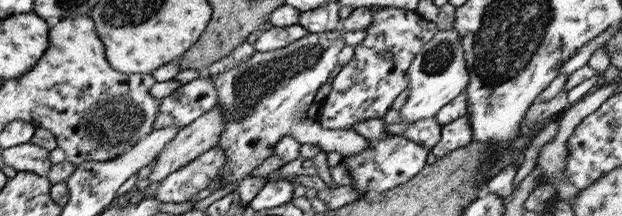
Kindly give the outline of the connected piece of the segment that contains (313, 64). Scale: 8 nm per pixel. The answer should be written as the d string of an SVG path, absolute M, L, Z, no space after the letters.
M342 29L330 31L328 33L309 33L298 41L274 51L255 51L246 61L235 65L232 69L224 73L212 75L211 80L218 90L217 104L224 110L225 126L220 136L217 148L225 151L225 162L218 172L218 179L224 179L221 186L232 181L242 181L250 177L252 171L270 155L274 155L273 147L278 140L285 135L294 136L296 141L302 144L310 143L318 145L321 151L336 151L346 158L350 155L362 153L370 142L363 135L354 130L334 130L325 131L315 118L310 118L307 113L314 103L314 97L318 89L330 81L333 74L339 69L338 54L346 45L342 37Z

